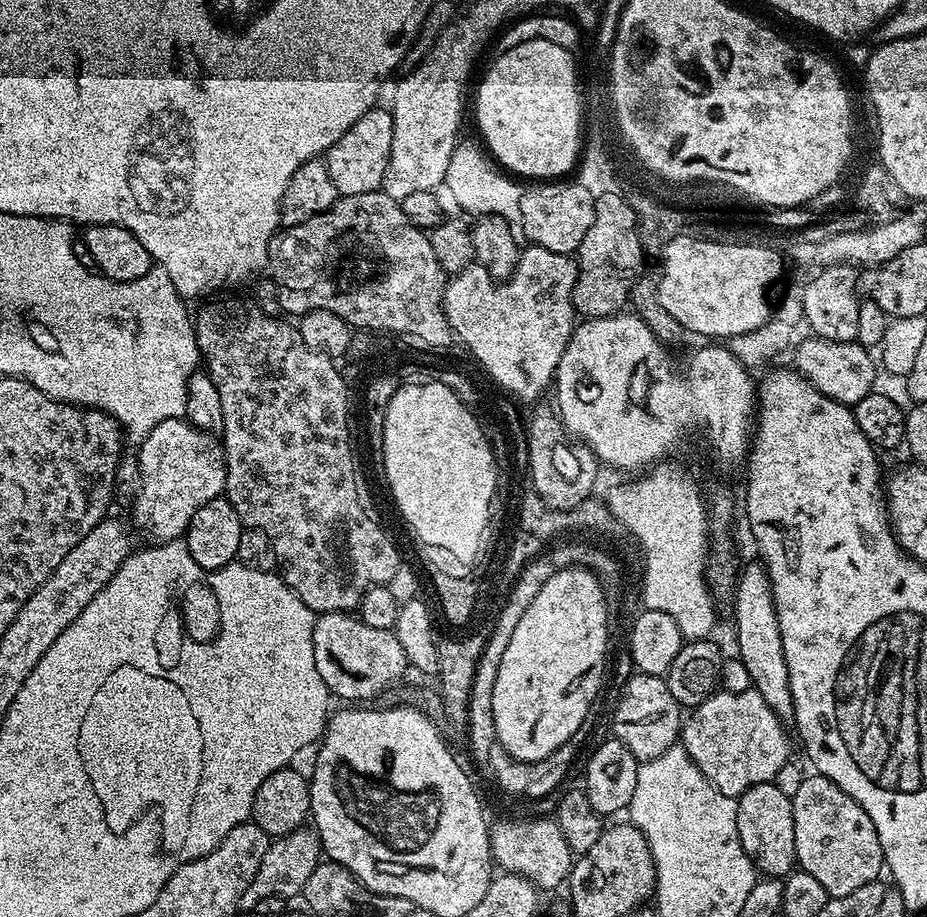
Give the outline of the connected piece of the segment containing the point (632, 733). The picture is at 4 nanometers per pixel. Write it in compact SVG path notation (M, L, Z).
M632 674L612 712L611 735L625 744L637 762L643 762L658 758L658 754L666 754L666 750L681 739L681 727L682 709L674 694L670 694L667 679L664 676Z

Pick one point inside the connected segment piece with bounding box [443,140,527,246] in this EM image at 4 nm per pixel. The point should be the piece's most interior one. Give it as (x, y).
(476, 185)

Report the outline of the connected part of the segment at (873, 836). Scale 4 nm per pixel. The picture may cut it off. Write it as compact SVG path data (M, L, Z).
M811 774L791 793L794 818L794 850L799 871L810 874L825 890L829 897L845 896L858 886L866 886L866 882L877 879L885 867L882 846L878 842L878 830L874 830L874 822L870 822L870 814L850 798L834 782L819 774Z

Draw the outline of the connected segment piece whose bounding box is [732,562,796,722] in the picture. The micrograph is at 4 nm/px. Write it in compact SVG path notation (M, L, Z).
M755 563L745 568L743 565L734 592L736 605L732 608L732 616L736 619L736 652L749 671L751 687L766 698L766 706L774 710L778 719L792 722L796 715L790 690L790 670L786 670L786 650L782 650L782 630L778 630L772 583L763 563Z

